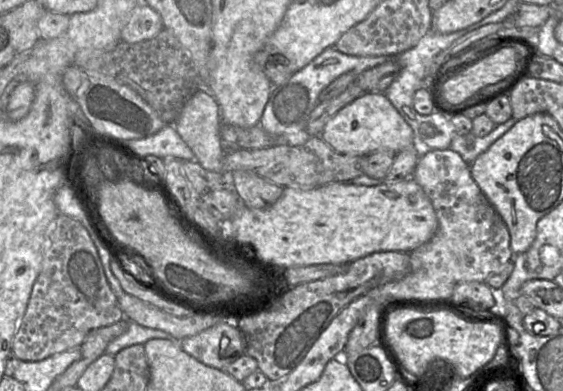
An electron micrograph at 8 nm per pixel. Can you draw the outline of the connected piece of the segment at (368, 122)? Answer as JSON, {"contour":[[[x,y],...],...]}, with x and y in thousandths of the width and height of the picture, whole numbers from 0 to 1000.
{"contour":[[[647,235],[581,309],[568,350],[602,391],[648,399],[671,384],[710,389],[734,376],[735,340],[682,238]]]}

